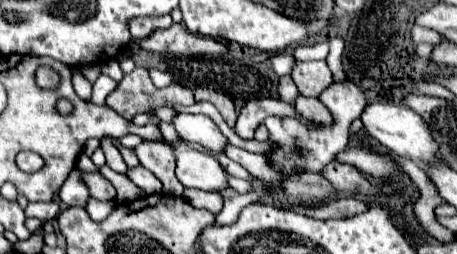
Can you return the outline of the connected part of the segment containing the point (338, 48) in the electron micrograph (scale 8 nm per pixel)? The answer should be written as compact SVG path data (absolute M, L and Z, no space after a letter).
M340 37L331 38L329 47L329 54L326 58L327 64L332 71L334 82L342 82L346 78L341 61L344 55L344 41Z

